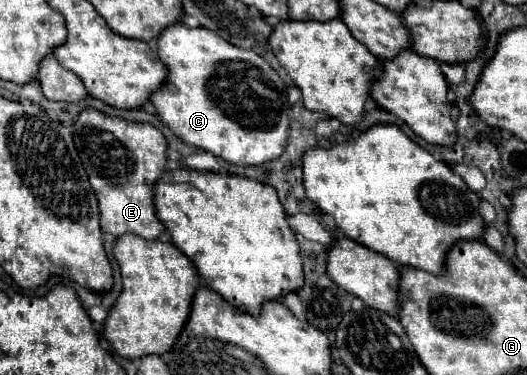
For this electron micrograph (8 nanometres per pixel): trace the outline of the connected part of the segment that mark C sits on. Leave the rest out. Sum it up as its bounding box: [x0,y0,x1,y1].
[151,23,289,165]

